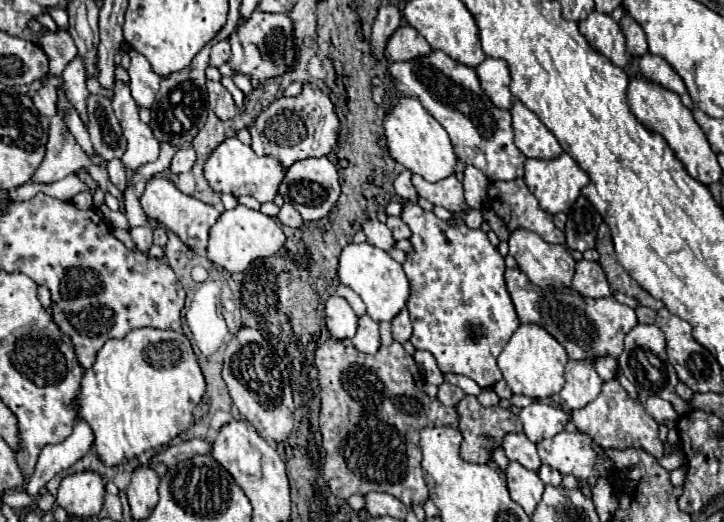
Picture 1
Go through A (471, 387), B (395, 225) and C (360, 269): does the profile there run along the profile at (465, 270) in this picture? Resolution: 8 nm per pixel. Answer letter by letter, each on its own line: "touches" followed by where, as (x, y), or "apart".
A: touches (466, 376)
B: touches (407, 225)
C: touches (409, 284)

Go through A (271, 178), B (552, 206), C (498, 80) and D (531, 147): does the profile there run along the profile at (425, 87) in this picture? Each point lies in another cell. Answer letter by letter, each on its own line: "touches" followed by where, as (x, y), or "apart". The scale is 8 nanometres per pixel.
A: apart
B: touches (524, 167)
C: touches (487, 95)
D: touches (514, 137)

